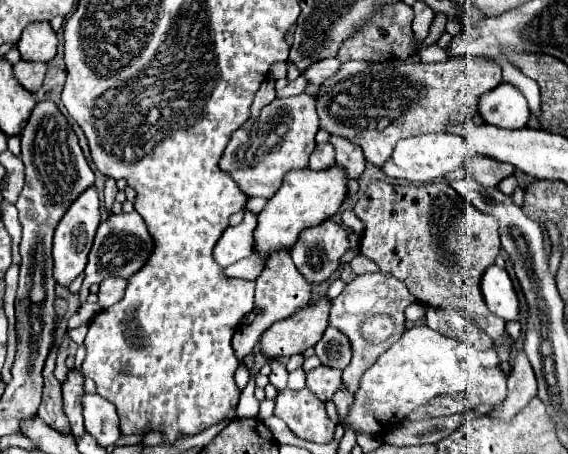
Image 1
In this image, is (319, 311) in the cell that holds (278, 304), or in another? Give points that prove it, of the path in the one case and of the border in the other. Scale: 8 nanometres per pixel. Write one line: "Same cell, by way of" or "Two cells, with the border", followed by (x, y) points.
Two cells, with the border (258, 343), (261, 339), (261, 334), (267, 328), (270, 328), (278, 321), (293, 316), (300, 309), (306, 308), (313, 303)

